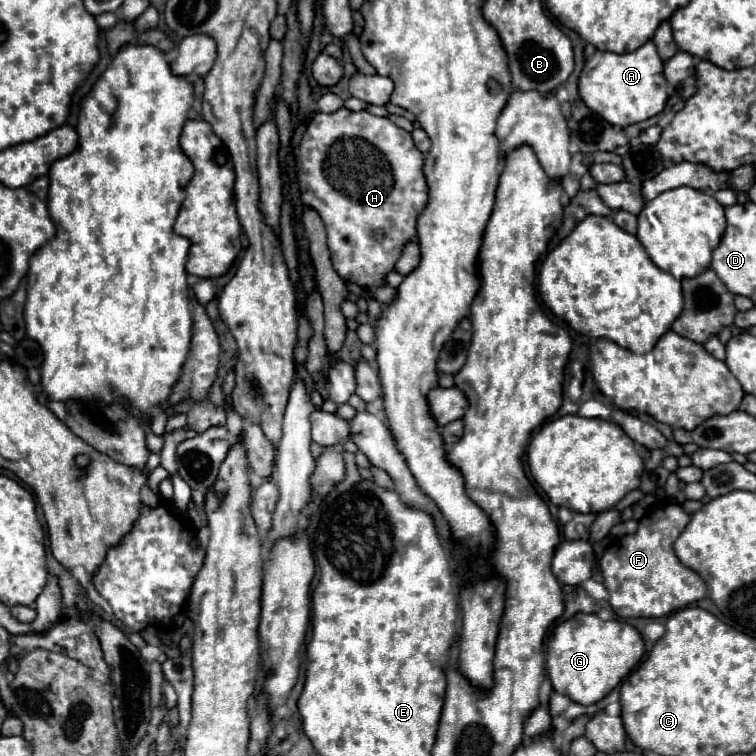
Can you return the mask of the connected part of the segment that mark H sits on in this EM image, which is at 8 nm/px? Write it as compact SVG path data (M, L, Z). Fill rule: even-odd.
M341 108L333 114L323 114L323 112L315 112L303 138L301 138L301 144L299 144L299 188L301 188L301 198L303 198L303 206L311 206L319 212L323 224L325 224L325 230L327 230L327 244L329 244L329 252L331 252L331 262L333 262L333 268L337 270L337 274L343 278L343 280L349 280L349 282L355 282L359 284L361 288L365 290L371 290L373 286L381 286L385 284L385 274L395 270L395 262L397 258L401 256L401 248L405 242L409 242L411 238L415 238L415 224L417 224L417 216L421 214L421 210L425 208L427 204L427 180L423 176L423 154L415 148L413 140L411 140L411 134L399 126L395 126L389 118L379 118L379 116L373 116L371 112L367 110L361 110L361 112L351 112L347 108Z

